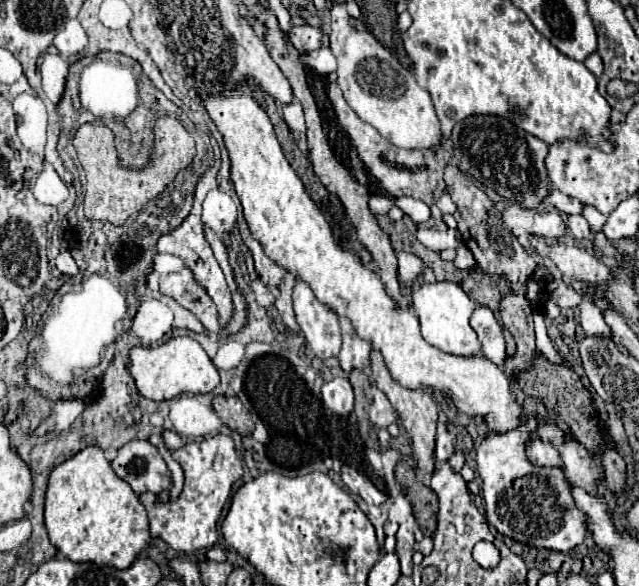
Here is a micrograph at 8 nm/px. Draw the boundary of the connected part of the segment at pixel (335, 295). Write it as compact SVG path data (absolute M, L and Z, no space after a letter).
M235 89L221 93L219 97L209 95L203 99L203 105L223 133L231 157L231 179L241 199L245 221L265 253L277 265L309 283L315 297L335 315L347 317L357 335L367 337L373 349L381 351L391 377L401 387L421 389L429 385L453 399L459 411L485 417L495 433L515 429L523 415L519 403L511 395L509 377L481 355L449 355L421 337L415 313L397 305L385 291L381 279L369 271L353 251L343 249L333 239L329 221L285 159L273 125L255 99L247 91Z

